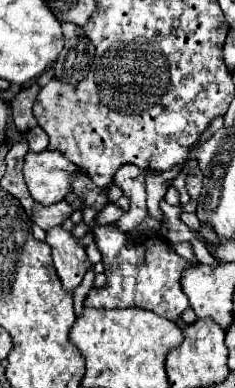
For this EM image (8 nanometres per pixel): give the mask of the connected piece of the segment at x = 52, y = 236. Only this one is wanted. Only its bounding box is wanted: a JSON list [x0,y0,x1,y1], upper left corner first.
[45,226,93,290]

